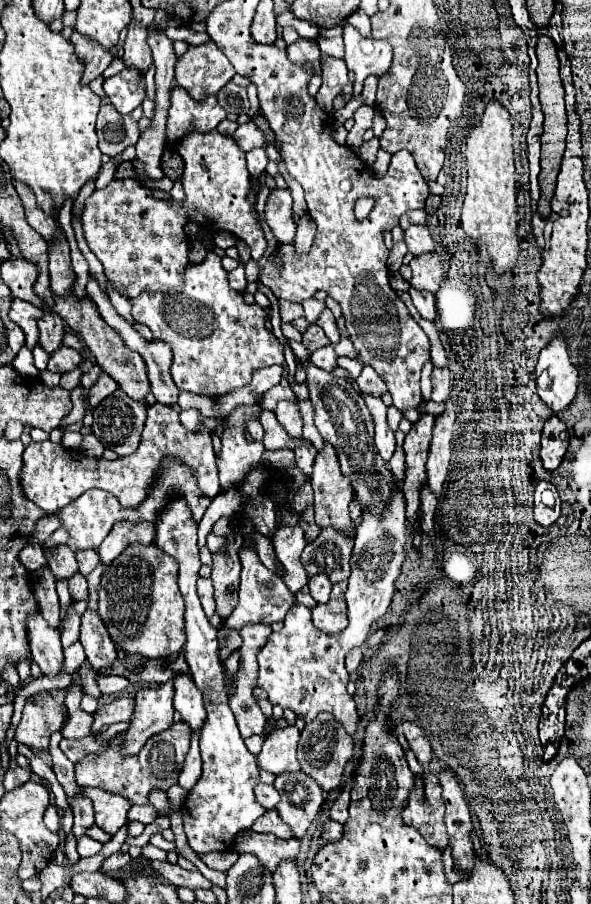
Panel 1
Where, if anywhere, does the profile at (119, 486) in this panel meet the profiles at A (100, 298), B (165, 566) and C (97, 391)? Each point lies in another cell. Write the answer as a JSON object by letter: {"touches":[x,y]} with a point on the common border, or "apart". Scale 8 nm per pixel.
{"A":{"touches":[163,403]},"B":"apart","C":"apart"}

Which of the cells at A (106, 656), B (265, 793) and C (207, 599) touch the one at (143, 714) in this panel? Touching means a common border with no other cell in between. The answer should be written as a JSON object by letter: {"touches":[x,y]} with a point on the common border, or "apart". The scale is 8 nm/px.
{"A":"apart","B":"apart","C":"apart"}

